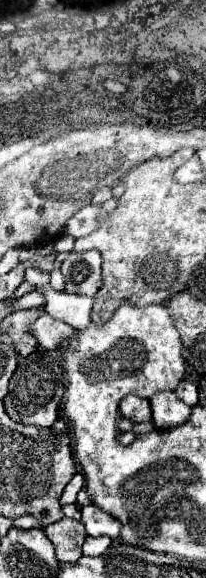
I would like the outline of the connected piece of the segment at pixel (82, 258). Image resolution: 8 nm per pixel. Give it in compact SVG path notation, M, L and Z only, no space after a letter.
M97 250L69 252L61 272L65 276L65 292L93 296L101 288L101 254Z

